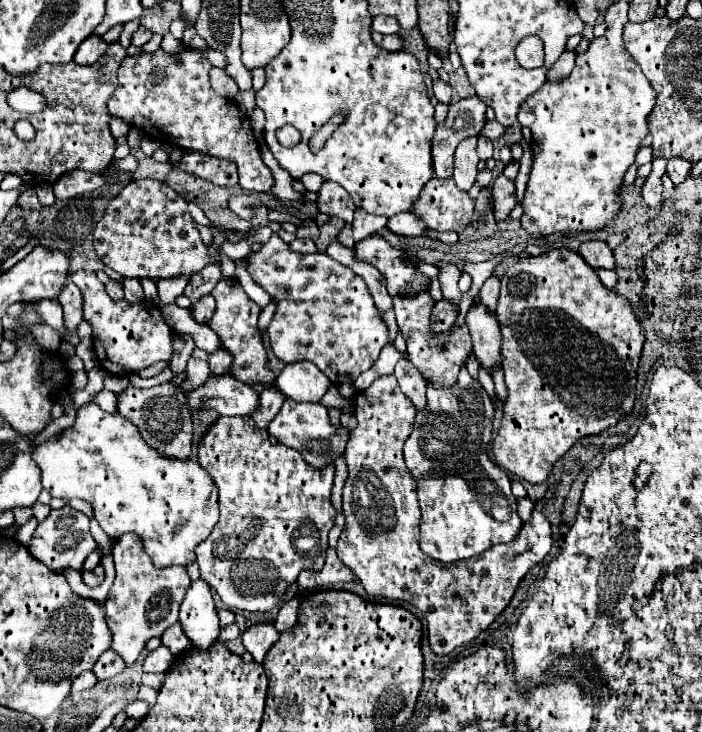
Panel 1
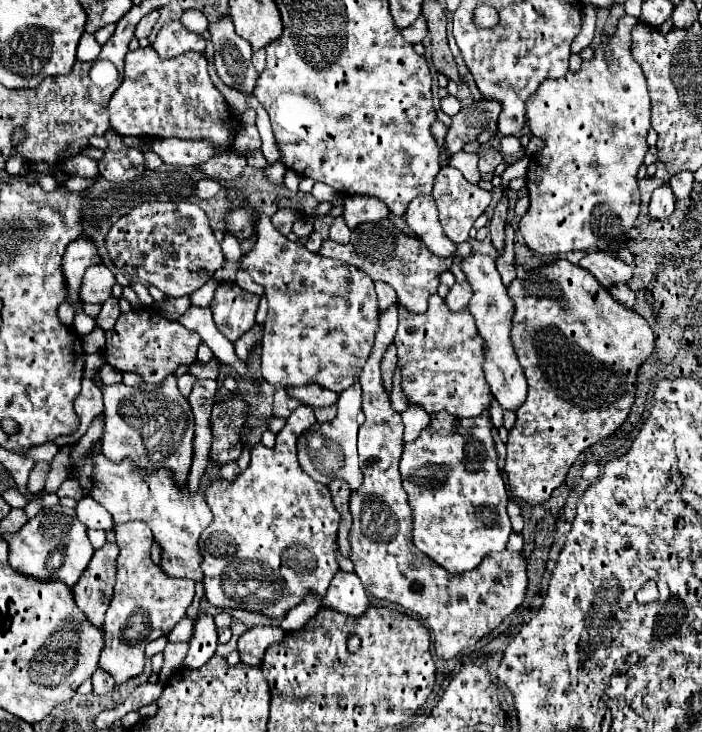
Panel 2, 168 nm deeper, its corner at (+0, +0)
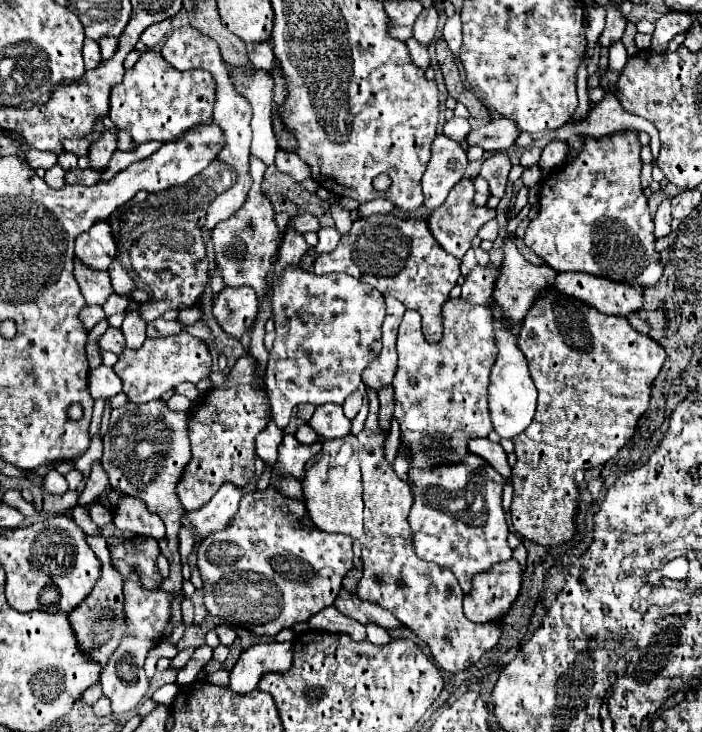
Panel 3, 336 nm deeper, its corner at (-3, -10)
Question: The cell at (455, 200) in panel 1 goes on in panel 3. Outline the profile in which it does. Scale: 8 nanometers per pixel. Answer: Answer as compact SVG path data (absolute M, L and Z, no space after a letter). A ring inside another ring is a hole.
M462 179L458 185L452 187L450 195L446 197L446 201L430 215L428 223L430 223L430 231L436 237L436 241L442 245L442 249L458 259L464 257L464 253L470 249L472 239L478 235L480 227L484 223L488 223L490 219L496 217L496 209L488 209L488 207L476 207L472 203L474 197L474 185L470 179Z

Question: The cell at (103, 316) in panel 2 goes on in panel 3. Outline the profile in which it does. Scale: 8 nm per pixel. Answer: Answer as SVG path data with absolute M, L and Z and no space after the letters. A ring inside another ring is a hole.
M108 329L102 337L100 337L100 347L104 349L104 351L112 351L112 353L116 353L116 355L120 355L120 351L124 351L124 335L122 335L122 331L120 329Z

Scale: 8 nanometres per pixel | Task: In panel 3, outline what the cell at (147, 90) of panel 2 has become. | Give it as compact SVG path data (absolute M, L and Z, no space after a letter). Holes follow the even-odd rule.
M144 51L134 65L124 75L124 81L112 87L110 99L110 119L112 123L130 133L130 137L140 145L146 141L174 141L184 131L210 123L212 121L212 107L214 107L214 89L216 83L208 71L190 69L178 71L170 67L158 51Z

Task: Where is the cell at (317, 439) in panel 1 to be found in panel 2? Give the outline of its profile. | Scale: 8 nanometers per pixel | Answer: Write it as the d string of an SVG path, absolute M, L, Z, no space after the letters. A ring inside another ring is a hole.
M355 383L355 391L349 389L341 393L339 399L339 413L333 421L323 425L323 435L335 441L315 441L315 449L311 449L311 441L307 441L307 433L297 439L297 451L299 451L299 463L305 473L309 473L317 483L331 483L335 477L343 477L349 485L351 491L357 489L363 481L359 461L357 461L357 413L361 411L361 385Z

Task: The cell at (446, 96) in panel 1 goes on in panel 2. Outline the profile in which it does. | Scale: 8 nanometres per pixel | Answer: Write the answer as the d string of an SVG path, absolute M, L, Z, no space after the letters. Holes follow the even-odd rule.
M447 95L447 97L441 99L441 109L443 109L449 117L453 117L453 115L459 113L459 109L461 109L461 101L459 101L457 97L453 97L453 95Z

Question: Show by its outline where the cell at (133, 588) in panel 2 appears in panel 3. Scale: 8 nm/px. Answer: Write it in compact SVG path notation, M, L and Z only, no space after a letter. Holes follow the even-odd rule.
M136 573L128 575L124 581L124 597L126 597L126 629L128 635L122 639L120 647L110 657L110 663L102 669L102 691L110 699L112 715L120 715L126 711L132 711L146 695L148 691L148 679L144 675L144 659L146 653L160 643L160 639L166 635L168 629L168 617L170 617L170 605L168 605L168 593L164 591L148 591L140 585L140 577Z

